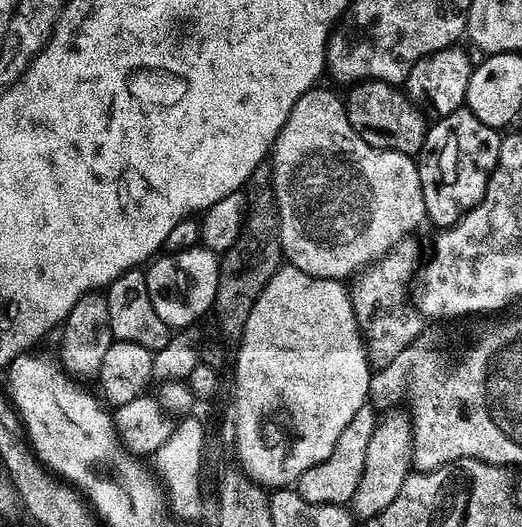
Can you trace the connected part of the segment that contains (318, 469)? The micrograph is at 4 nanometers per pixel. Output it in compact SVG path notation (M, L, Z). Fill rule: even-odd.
M366 405L351 417L347 429L339 433L339 441L335 441L335 449L331 449L331 457L327 461L319 461L319 465L311 465L307 473L298 477L295 490L307 501L312 503L352 504L355 491L359 489L359 479L363 477L364 466L367 465L367 445L371 435L375 433L375 425L379 418L378 412L373 412L372 406Z

